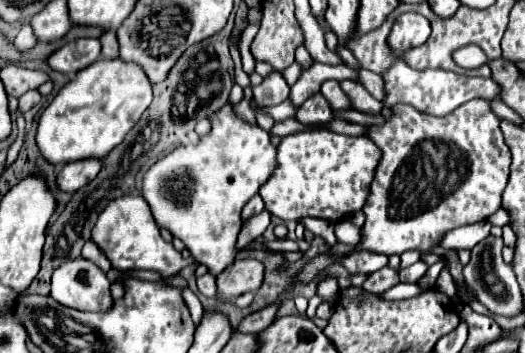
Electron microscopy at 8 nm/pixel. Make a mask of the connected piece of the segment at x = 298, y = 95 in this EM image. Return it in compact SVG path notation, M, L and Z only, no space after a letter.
M315 62L311 68L303 70L303 74L299 76L299 80L291 86L291 96L289 100L293 102L293 106L301 106L309 96L317 94L321 84L329 78L335 78L335 80L357 80L357 70L345 66L345 64L339 64L339 66L325 66L325 64L319 64Z

